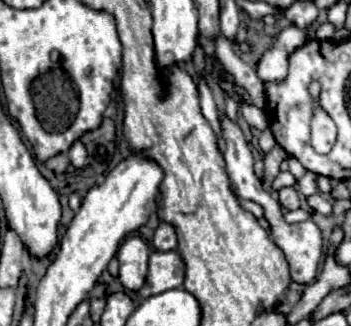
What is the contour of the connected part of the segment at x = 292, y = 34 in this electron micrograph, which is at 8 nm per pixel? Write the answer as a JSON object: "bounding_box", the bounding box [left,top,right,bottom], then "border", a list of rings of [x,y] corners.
{"bounding_box":[257,26,307,82],"border":[[[287,26],[279,32],[275,44],[261,56],[257,76],[267,82],[283,82],[287,76],[287,56],[291,54],[291,42],[305,42],[307,34],[297,26]]]}

